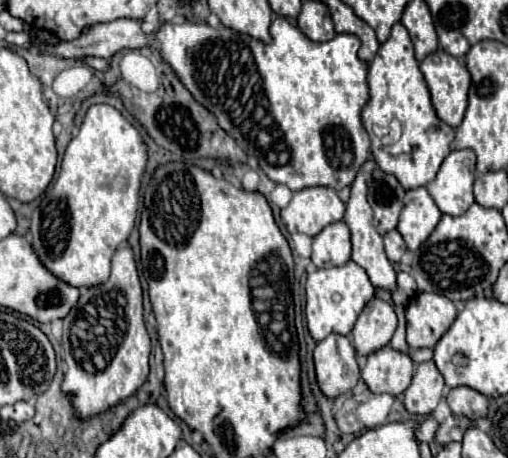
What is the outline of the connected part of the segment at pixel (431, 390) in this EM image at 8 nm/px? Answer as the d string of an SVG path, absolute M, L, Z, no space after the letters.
M433 361L419 363L411 385L403 393L403 403L411 415L431 413L443 397L443 375Z

